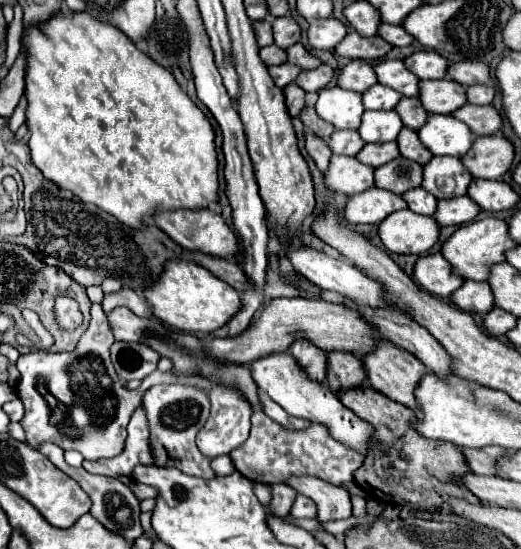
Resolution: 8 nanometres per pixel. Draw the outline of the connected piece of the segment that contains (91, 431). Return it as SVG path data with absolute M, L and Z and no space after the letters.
M99 303L91 305L91 323L89 329L85 331L85 335L81 337L79 345L75 351L71 353L49 353L49 351L31 351L27 355L21 355L17 359L17 369L21 371L21 381L17 385L19 391L19 399L25 405L25 417L21 421L21 425L25 423L25 435L27 435L27 443L31 447L35 447L35 443L43 443L43 441L51 441L55 445L59 445L61 449L75 449L79 451L85 459L101 459L101 457L115 457L123 451L125 439L127 439L127 423L131 419L131 413L137 409L137 405L141 405L143 393L157 384L189 384L203 389L209 395L211 383L207 378L202 376L177 377L171 372L161 372L156 369L149 377L143 379L141 387L135 391L129 391L121 385L121 379L117 377L113 365L111 365L111 357L109 357L109 347L113 345L113 333L109 329L107 317L103 313L103 307Z

